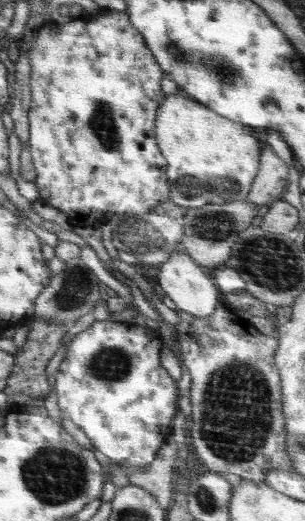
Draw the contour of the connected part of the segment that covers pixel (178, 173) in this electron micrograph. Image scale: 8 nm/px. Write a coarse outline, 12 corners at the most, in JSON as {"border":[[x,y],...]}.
{"border":[[180,92],[156,136],[171,201],[244,201],[259,174],[252,127]]}

